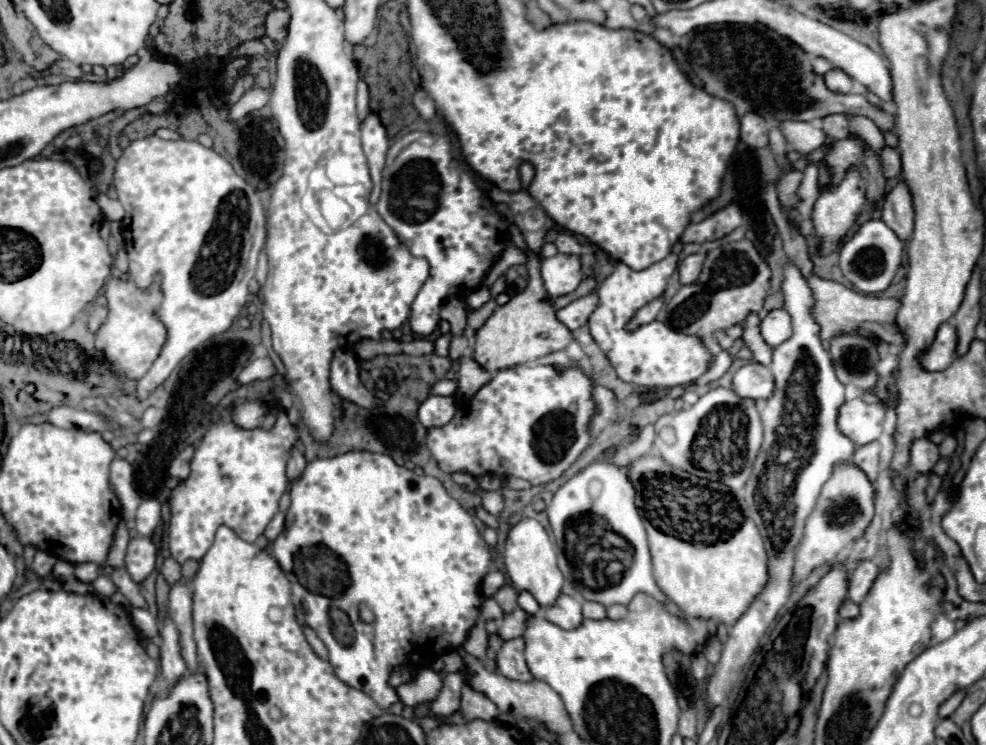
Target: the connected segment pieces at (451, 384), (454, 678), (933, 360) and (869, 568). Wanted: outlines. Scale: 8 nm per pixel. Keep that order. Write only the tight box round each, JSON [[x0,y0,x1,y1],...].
[[432,380,458,396],[430,672,464,718],[920,324,956,372],[848,560,880,604]]

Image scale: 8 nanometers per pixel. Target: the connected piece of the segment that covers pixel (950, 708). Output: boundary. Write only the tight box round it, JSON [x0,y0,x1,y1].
[938,690,964,718]

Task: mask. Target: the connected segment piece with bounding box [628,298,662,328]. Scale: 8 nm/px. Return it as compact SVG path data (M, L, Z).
M654 298L652 302L648 302L644 308L640 308L640 310L636 312L636 316L630 320L628 328L636 328L636 326L640 326L640 324L652 322L652 320L656 318L656 314L660 312L660 308L662 308L662 298Z

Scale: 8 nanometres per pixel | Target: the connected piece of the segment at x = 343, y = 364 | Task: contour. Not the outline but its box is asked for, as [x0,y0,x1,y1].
[330,350,378,408]

